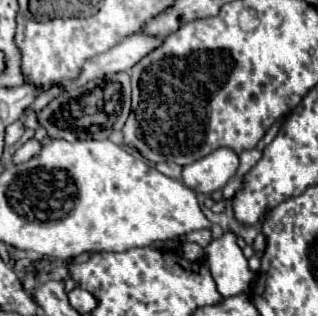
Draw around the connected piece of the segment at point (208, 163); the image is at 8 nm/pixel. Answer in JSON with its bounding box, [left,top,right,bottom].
[183,147,239,193]

